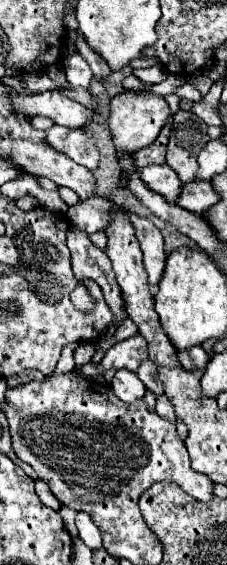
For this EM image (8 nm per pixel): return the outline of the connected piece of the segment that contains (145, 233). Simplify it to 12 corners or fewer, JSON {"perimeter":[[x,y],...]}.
{"perimeter":[[125,210],[155,292],[163,268],[163,236],[151,220]]}

